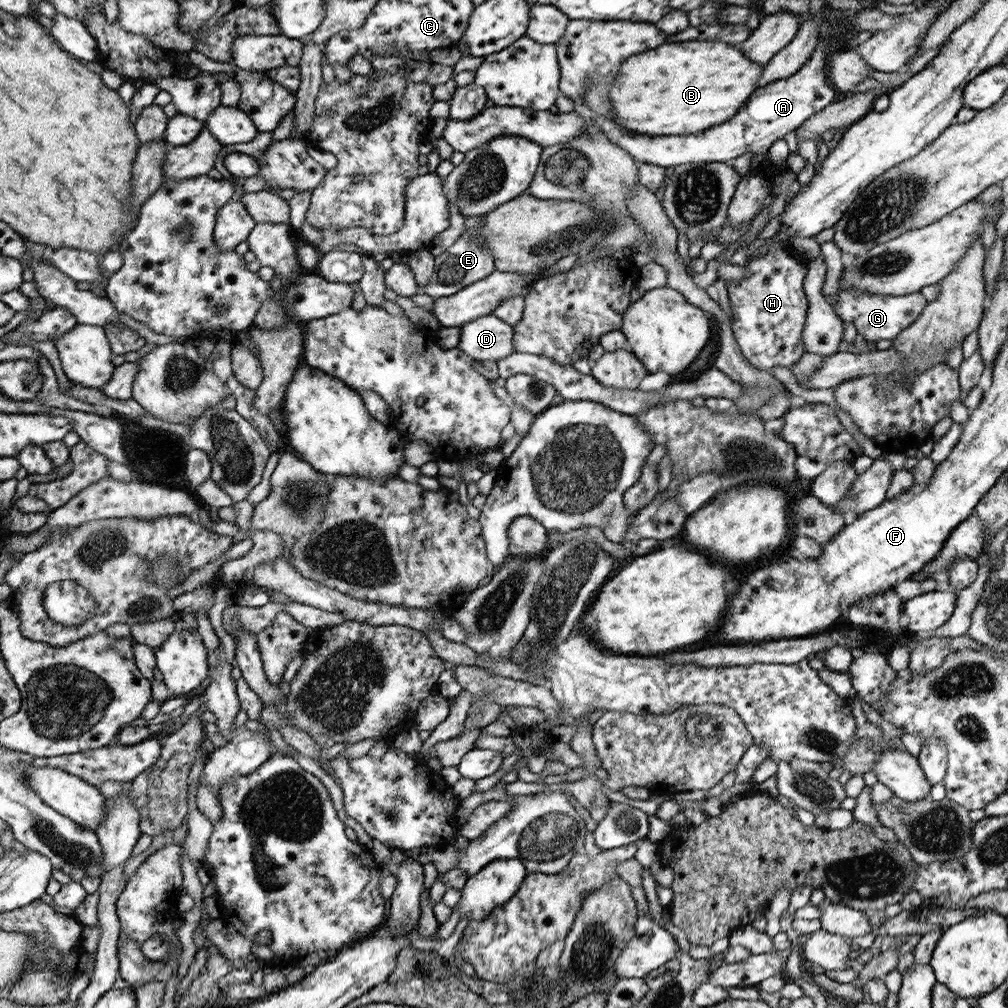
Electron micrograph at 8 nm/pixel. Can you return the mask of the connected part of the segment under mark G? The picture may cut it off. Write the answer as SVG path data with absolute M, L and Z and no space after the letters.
M842 272L837 290L837 303L833 306L835 313L843 322L852 322L858 331L858 336L866 341L892 340L894 341L902 330L906 330L924 310L928 304L921 291L905 294L904 296L880 296L856 287L847 287L847 278Z

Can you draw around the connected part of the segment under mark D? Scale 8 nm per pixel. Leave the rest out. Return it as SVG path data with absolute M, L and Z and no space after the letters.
M495 314L478 317L460 325L458 350L470 354L474 360L505 359L515 352L515 328Z

